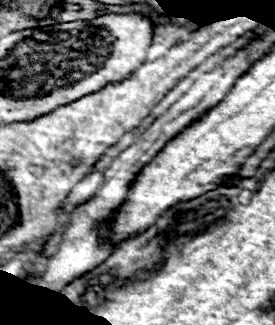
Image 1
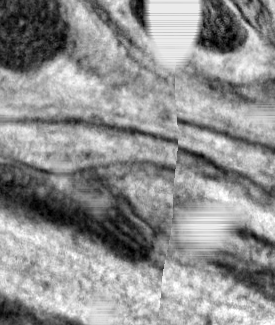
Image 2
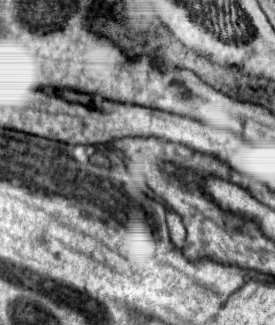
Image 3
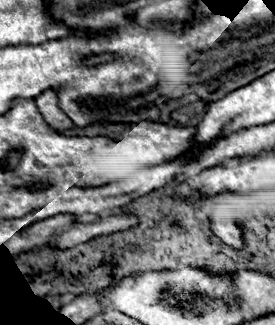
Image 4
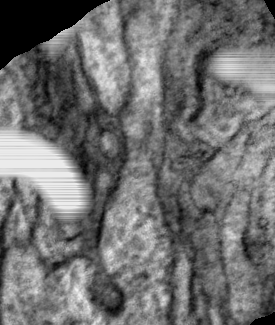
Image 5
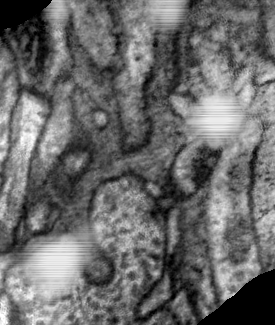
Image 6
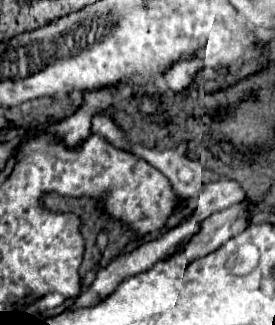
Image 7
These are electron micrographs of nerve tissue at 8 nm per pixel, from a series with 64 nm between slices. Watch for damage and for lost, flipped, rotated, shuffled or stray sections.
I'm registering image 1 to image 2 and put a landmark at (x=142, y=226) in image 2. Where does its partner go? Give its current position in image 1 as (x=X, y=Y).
(x=205, y=197)

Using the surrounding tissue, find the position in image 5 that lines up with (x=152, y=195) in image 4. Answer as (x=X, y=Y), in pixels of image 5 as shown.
(x=187, y=194)

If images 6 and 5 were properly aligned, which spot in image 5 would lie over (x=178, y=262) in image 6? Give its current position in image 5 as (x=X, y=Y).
(x=187, y=287)

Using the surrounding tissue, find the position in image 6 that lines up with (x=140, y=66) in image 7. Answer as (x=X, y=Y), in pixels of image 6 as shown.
(x=188, y=131)

